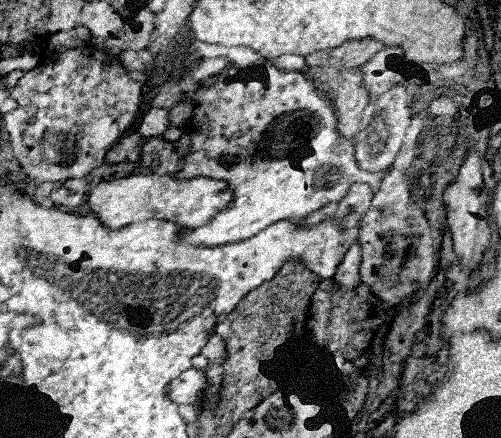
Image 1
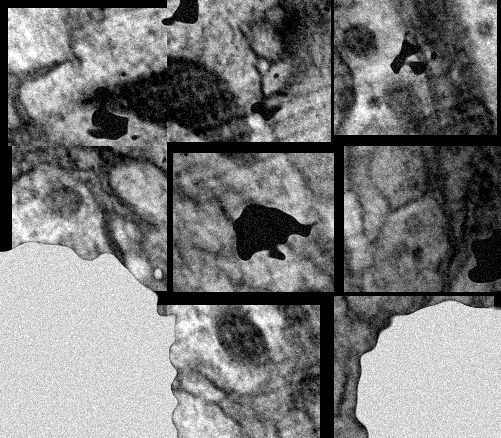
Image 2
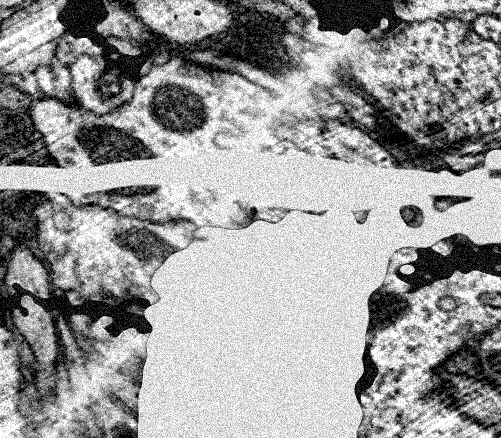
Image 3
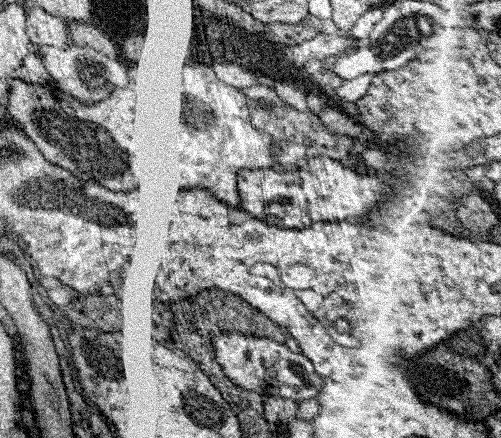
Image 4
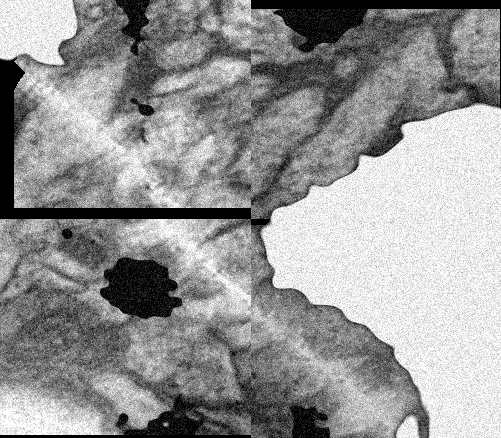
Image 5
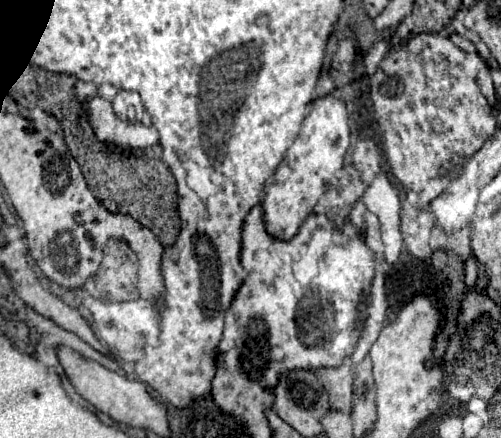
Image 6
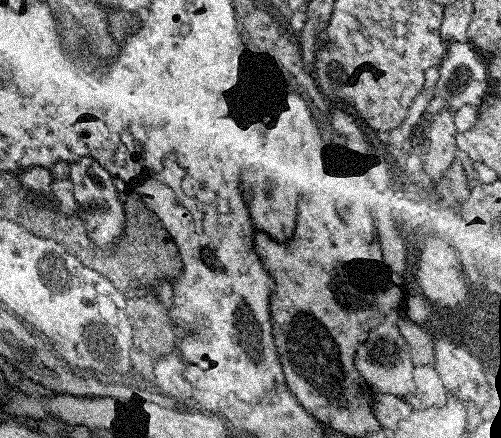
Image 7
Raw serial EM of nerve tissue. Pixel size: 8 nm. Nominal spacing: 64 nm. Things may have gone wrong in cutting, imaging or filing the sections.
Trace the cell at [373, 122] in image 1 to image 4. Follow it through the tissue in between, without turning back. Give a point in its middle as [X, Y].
[84, 73]

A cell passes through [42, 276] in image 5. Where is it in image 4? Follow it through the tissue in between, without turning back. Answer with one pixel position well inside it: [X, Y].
[34, 71]

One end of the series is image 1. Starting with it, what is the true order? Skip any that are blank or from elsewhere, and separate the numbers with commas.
1, 2, 5, 6, 3, 7, 4

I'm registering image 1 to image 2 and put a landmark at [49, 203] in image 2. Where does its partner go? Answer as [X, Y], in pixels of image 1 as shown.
[50, 142]

